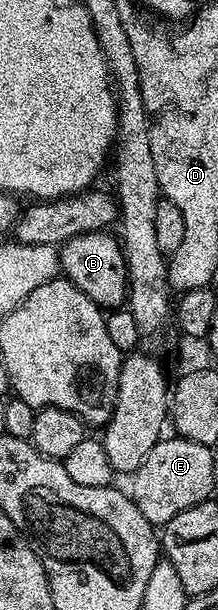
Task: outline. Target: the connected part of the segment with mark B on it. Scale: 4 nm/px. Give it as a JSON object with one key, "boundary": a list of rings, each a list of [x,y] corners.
{"boundary":[[[108,231],[88,232],[71,238],[60,245],[60,271],[64,279],[70,280],[75,287],[83,290],[103,310],[120,308],[126,303],[129,291],[129,271],[125,265],[125,253],[121,241]]]}

